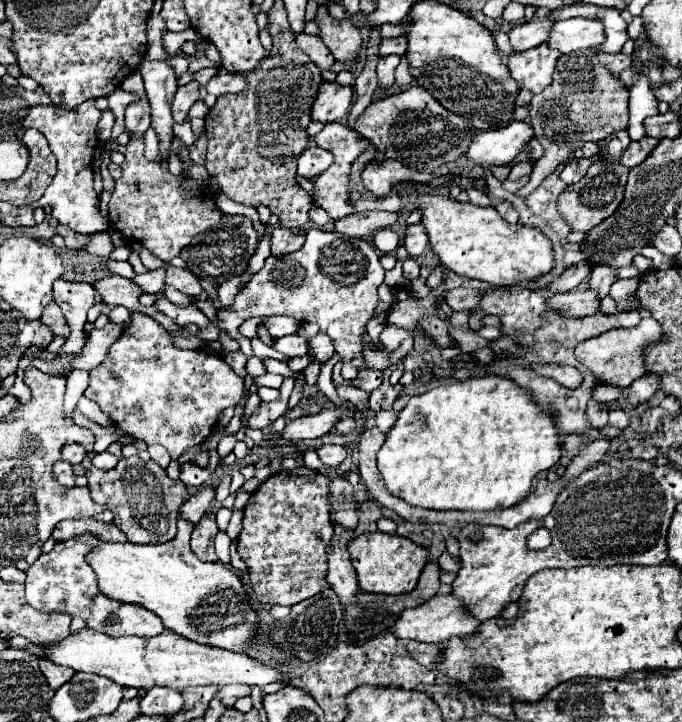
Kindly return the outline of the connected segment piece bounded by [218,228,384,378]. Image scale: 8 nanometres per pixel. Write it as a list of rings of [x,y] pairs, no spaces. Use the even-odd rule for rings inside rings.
[[[308,230],[306,242],[298,252],[284,254],[284,256],[270,256],[266,258],[264,268],[252,276],[252,280],[240,290],[234,304],[230,308],[218,310],[220,326],[232,336],[240,338],[238,326],[252,316],[290,316],[298,322],[310,322],[318,324],[322,334],[328,334],[332,338],[332,344],[336,348],[336,354],[346,362],[342,374],[354,378],[354,368],[348,364],[352,358],[360,358],[364,354],[362,336],[366,332],[368,320],[374,316],[374,308],[380,302],[378,286],[384,282],[384,268],[378,262],[378,254],[374,246],[370,246],[366,240],[360,238],[348,238],[338,232],[324,232],[324,230]]]

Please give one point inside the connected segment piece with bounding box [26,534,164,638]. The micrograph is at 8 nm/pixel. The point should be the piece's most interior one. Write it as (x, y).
(61, 581)

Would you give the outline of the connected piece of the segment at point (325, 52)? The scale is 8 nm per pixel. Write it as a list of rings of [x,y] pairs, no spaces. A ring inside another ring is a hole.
[[[298,34],[298,36],[296,36],[296,44],[300,46],[300,50],[302,50],[304,54],[310,56],[310,60],[312,60],[320,70],[332,70],[334,56],[330,54],[328,46],[324,46],[324,42],[322,42],[318,36]]]

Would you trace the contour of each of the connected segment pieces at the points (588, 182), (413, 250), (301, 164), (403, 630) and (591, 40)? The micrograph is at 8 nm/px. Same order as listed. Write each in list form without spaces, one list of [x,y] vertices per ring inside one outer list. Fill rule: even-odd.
[[[596,162],[596,164],[592,164],[592,168],[588,168],[588,174],[580,182],[570,184],[564,190],[564,194],[560,194],[560,198],[556,200],[556,204],[558,204],[556,208],[560,210],[560,216],[564,218],[564,222],[568,222],[568,226],[574,232],[588,232],[590,228],[598,226],[622,202],[628,172],[630,170],[626,166],[622,166],[620,162],[614,162],[614,164]]]
[[[414,224],[414,226],[410,226],[410,228],[406,230],[406,238],[404,238],[402,246],[408,250],[410,258],[418,258],[418,256],[424,252],[424,248],[426,248],[426,244],[428,244],[428,240],[426,240],[424,234],[426,234],[426,232],[424,232],[424,228],[422,228],[420,224]]]
[[[316,144],[308,146],[304,154],[298,158],[298,174],[310,182],[316,180],[320,172],[324,172],[332,164],[332,154]]]
[[[434,596],[428,602],[424,602],[422,606],[404,610],[392,624],[392,634],[396,634],[396,638],[400,638],[400,640],[404,638],[404,640],[420,640],[420,642],[428,642],[428,644],[440,644],[440,642],[450,640],[452,636],[472,634],[478,626],[480,626],[480,622],[476,618],[472,618],[460,606],[460,602],[456,602],[454,596]],[[434,638],[442,638],[442,640],[434,640]]]
[[[568,18],[552,24],[552,34],[548,34],[548,46],[562,54],[576,50],[586,50],[604,42],[604,26],[598,20],[588,18]]]

